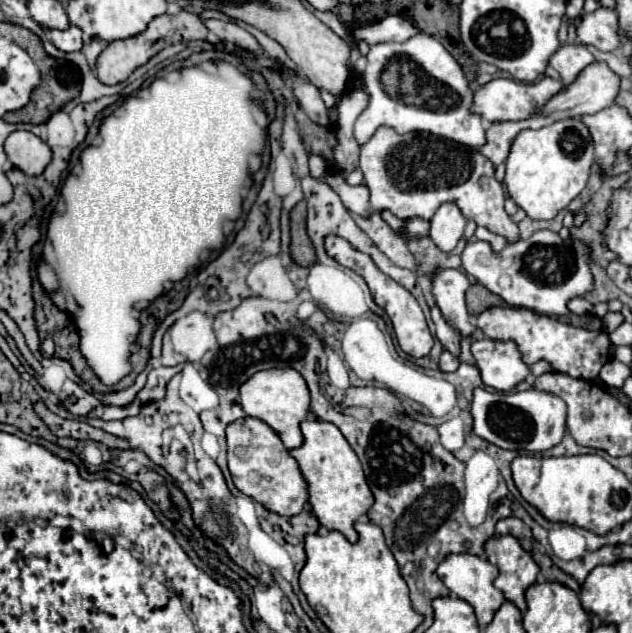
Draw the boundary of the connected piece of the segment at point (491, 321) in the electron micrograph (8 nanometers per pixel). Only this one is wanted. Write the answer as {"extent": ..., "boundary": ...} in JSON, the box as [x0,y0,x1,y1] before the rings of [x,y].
{"extent":[476,307,612,381],"boundary":[[[494,307],[500,311],[484,311],[476,317],[476,327],[486,335],[488,339],[496,341],[516,341],[522,359],[528,365],[534,365],[540,359],[546,359],[552,363],[552,367],[560,373],[566,373],[570,377],[578,379],[590,379],[596,381],[598,373],[604,363],[612,359],[610,355],[610,339],[604,329],[584,329],[584,327],[572,327],[568,323],[560,323],[554,317],[538,315],[530,309],[518,309],[518,307]]]}

